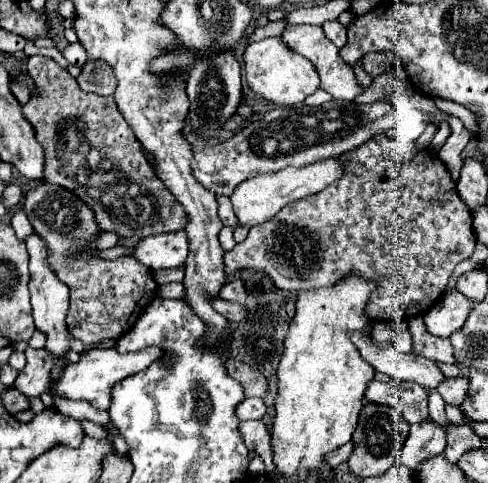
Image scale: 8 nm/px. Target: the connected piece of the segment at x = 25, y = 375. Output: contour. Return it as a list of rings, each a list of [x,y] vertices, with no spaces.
[[[28,348],[26,358],[28,358],[28,364],[18,374],[14,388],[20,390],[24,396],[34,398],[46,392],[50,386],[50,368],[52,368],[54,356],[50,356],[46,350]]]

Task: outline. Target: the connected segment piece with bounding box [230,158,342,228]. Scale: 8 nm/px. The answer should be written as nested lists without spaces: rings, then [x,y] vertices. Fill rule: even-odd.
[[[326,158],[324,162],[314,162],[312,166],[304,166],[304,168],[288,168],[288,170],[280,170],[276,174],[262,174],[262,176],[254,176],[250,180],[244,180],[242,184],[236,186],[236,190],[232,192],[232,206],[234,206],[234,214],[238,218],[238,226],[246,226],[252,228],[256,224],[268,222],[268,218],[274,218],[282,206],[306,198],[310,194],[316,194],[320,190],[324,190],[330,182],[336,182],[342,174],[342,162],[338,158]]]

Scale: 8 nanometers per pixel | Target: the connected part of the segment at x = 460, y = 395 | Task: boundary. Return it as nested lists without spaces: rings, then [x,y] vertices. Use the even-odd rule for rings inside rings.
[[[464,376],[444,378],[444,382],[440,382],[440,386],[436,386],[436,390],[440,392],[440,396],[444,398],[446,404],[460,406],[460,402],[464,400],[464,390],[468,390],[468,380]]]

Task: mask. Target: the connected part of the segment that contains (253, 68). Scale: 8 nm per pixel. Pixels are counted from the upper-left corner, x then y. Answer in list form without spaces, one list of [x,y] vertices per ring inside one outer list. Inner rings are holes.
[[[264,38],[260,42],[252,42],[244,52],[244,72],[250,90],[278,106],[294,106],[304,102],[306,96],[314,94],[320,86],[320,78],[312,62],[288,50],[280,38]]]

